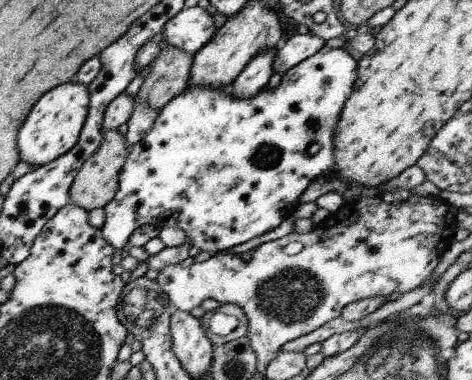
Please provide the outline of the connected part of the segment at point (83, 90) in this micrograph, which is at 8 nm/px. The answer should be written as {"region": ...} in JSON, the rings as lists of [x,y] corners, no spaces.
{"region":[[[79,82],[57,86],[49,90],[45,96],[41,96],[37,104],[33,104],[33,108],[29,110],[23,124],[19,126],[17,132],[17,150],[21,156],[19,161],[39,167],[68,152],[77,143],[87,118],[87,106],[89,106],[89,90]]]}

